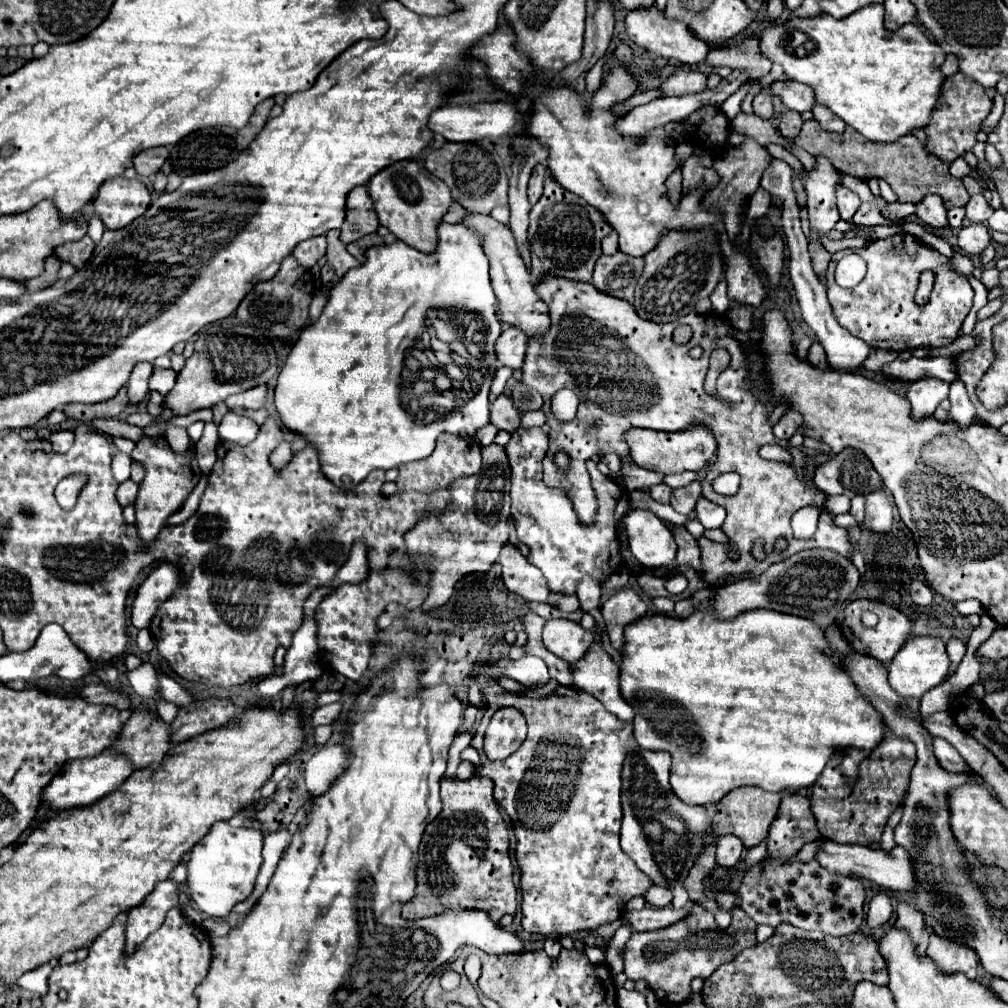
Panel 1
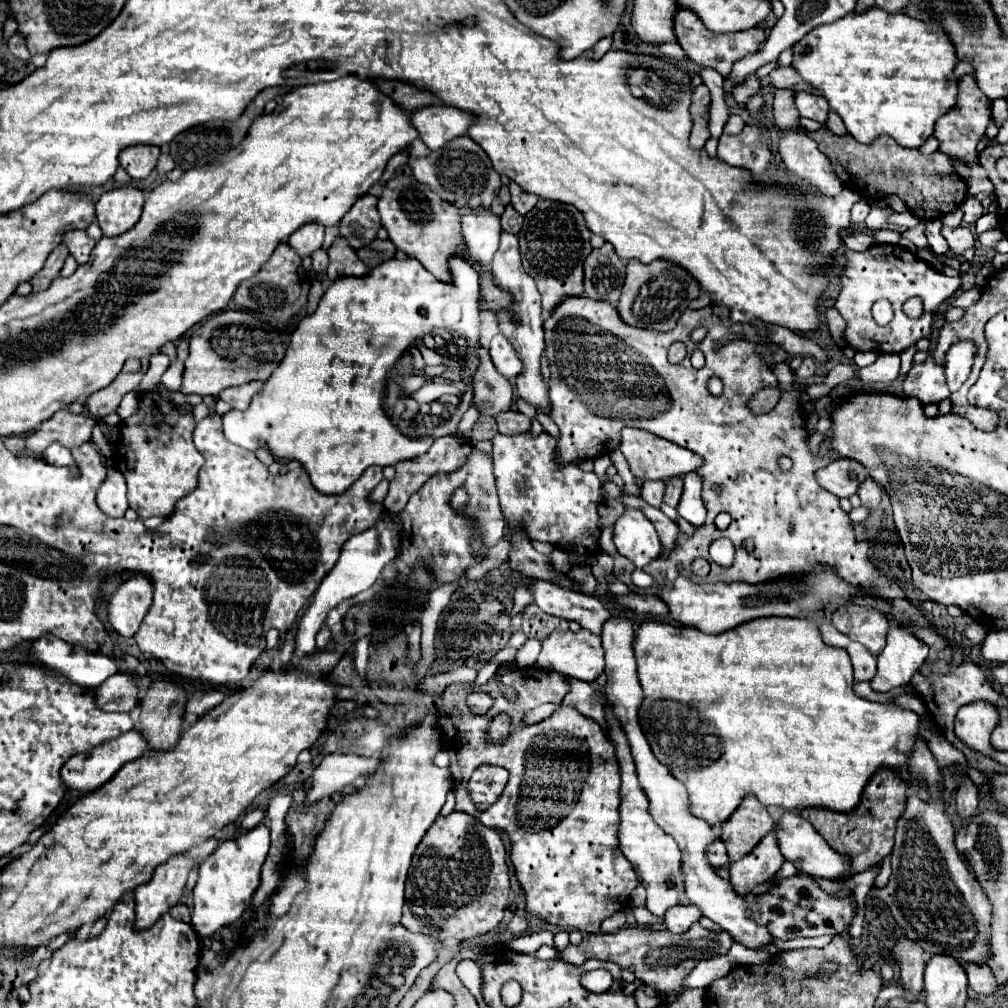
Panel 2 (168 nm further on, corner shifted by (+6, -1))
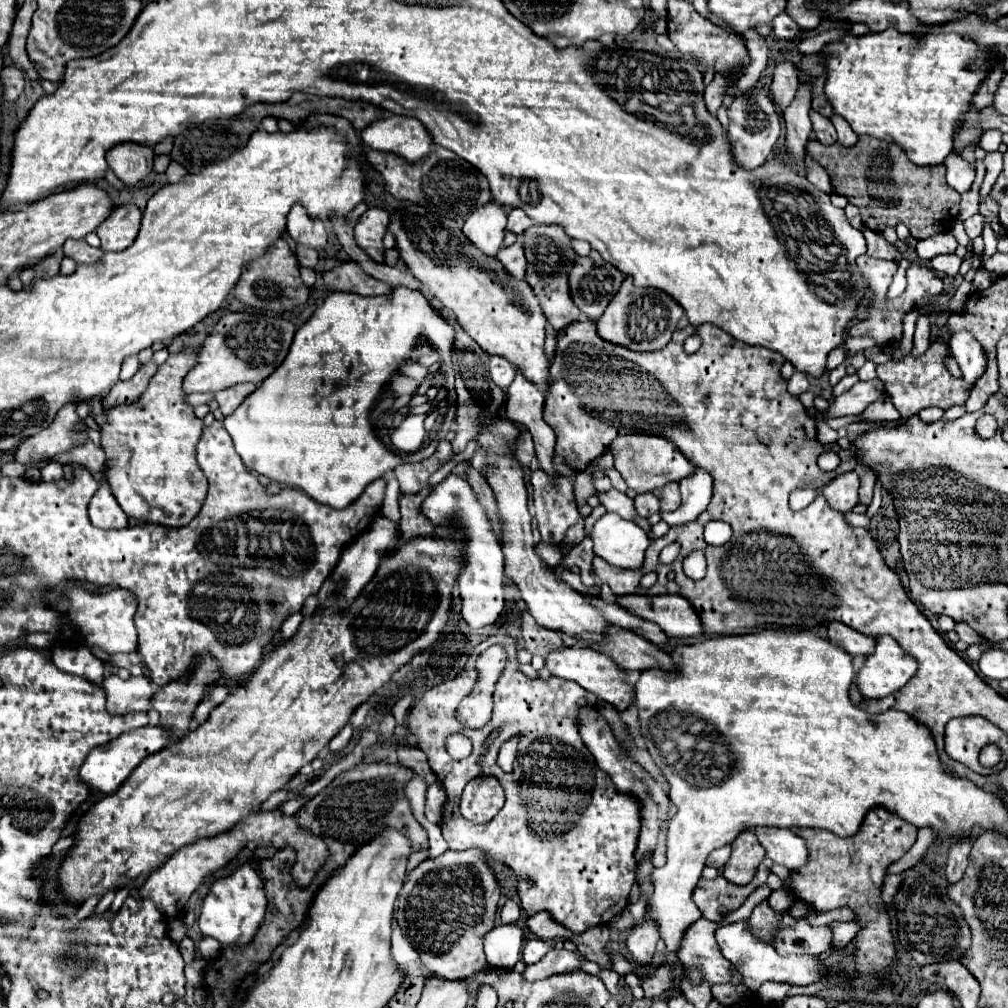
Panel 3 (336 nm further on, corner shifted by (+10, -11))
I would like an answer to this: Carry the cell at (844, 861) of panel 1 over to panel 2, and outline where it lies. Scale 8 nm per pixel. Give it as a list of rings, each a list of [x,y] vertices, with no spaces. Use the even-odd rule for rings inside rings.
[[[790,811],[784,813],[776,825],[776,833],[778,833],[778,845],[780,845],[782,855],[788,861],[792,861],[798,871],[814,875],[814,877],[822,877],[822,879],[840,879],[840,877],[848,877],[852,873],[852,863],[850,863],[848,855],[834,851],[824,841],[824,837],[820,837],[816,833],[816,829],[798,813],[790,813]]]

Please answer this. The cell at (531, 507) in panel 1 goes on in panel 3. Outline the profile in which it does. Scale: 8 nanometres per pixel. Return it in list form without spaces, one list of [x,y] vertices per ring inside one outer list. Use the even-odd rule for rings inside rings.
[[[542,469],[534,471],[534,507],[536,521],[544,541],[560,543],[570,525],[580,521],[580,511],[574,501],[572,483],[566,477],[558,477],[558,485],[552,485]]]

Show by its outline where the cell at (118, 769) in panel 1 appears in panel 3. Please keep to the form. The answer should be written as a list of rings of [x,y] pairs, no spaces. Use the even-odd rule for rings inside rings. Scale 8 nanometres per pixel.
[[[146,725],[146,727],[134,729],[134,731],[126,731],[126,733],[118,735],[114,741],[92,749],[80,769],[80,777],[92,789],[98,789],[102,793],[114,793],[128,779],[128,775],[140,765],[142,759],[164,749],[170,743],[170,739],[172,739],[172,733],[166,731],[162,725]]]

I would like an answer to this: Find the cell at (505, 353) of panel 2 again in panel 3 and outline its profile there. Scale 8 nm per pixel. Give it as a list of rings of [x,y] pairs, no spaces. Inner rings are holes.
[[[492,355],[492,357],[490,357],[488,371],[490,371],[490,379],[492,379],[500,389],[510,387],[510,383],[512,383],[514,377],[516,377],[516,369],[514,369],[506,359],[502,359],[502,357],[498,357],[498,355]]]

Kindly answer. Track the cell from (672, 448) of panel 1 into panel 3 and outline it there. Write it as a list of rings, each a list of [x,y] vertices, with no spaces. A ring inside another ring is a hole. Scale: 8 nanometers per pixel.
[[[624,435],[610,443],[614,455],[614,467],[620,471],[626,485],[636,493],[650,493],[662,489],[670,481],[680,481],[694,471],[694,465],[664,437],[656,435]]]

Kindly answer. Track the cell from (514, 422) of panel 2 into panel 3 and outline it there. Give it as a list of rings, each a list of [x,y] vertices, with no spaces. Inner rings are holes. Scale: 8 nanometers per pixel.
[[[528,431],[518,437],[518,441],[516,441],[516,445],[514,445],[514,455],[516,455],[516,459],[518,459],[524,467],[530,465],[532,455],[534,455],[534,443],[532,443],[532,435],[530,435]]]

